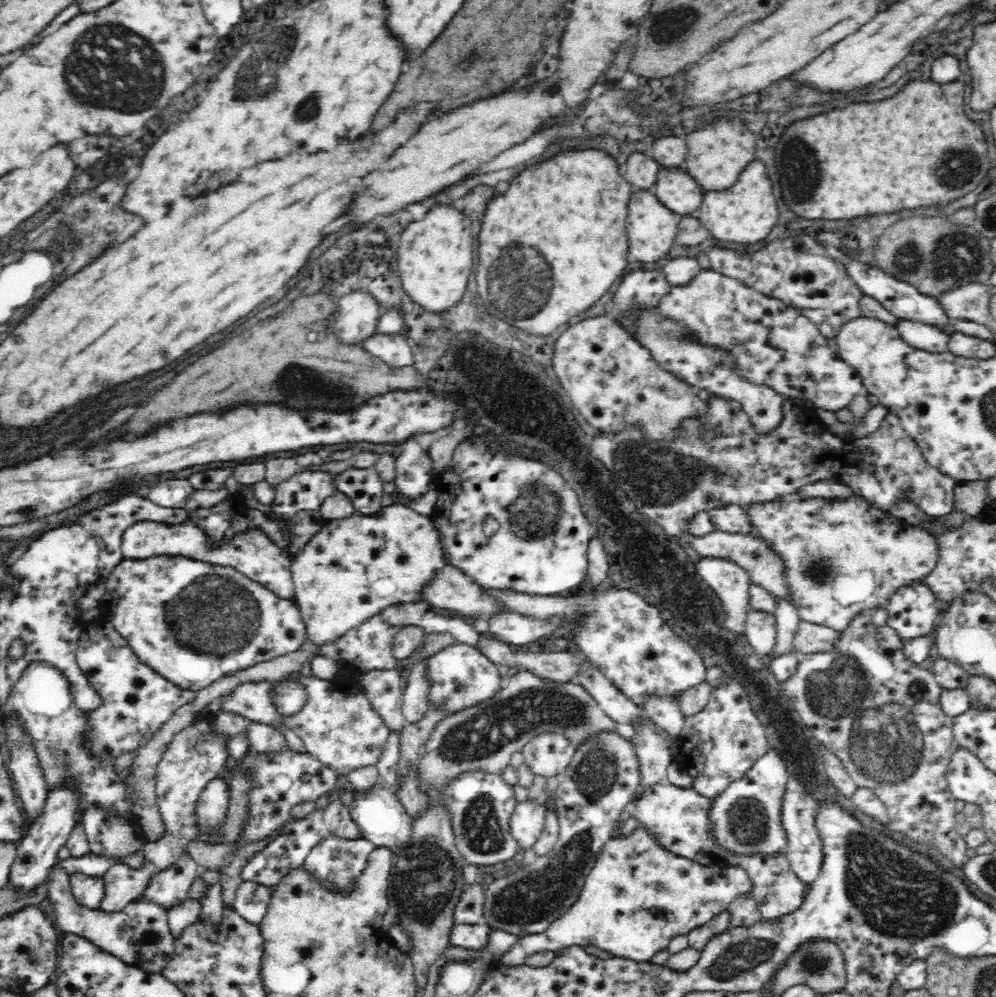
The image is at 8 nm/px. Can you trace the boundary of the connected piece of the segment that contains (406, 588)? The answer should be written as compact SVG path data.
M393 504L376 515L356 512L343 520L331 520L298 555L292 557L293 598L299 606L307 638L315 646L332 643L386 607L425 601L424 590L448 564L435 521L404 504Z

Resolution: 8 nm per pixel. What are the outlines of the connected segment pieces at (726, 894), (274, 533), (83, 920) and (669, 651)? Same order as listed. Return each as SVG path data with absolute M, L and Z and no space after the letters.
M638 826L627 837L611 838L604 844L592 868L589 868L576 900L560 918L552 921L544 932L517 937L496 963L506 967L520 966L535 952L554 952L565 949L568 945L580 945L584 948L591 944L612 953L615 957L636 962L650 961L654 954L666 949L674 936L687 935L693 928L727 910L732 900L750 893L752 888L750 876L742 867L703 865L698 861L670 854L662 850L652 837Z
M241 488L234 494L226 495L220 504L192 512L188 520L205 528L215 540L230 540L246 528L262 527L277 546L285 549L288 535L284 533L282 524L272 523L260 510L252 510L252 504L248 504L248 500L252 500L252 496L245 496L244 489Z
M58 861L49 868L46 883L47 898L54 908L60 930L84 937L126 964L147 973L160 973L161 968L172 960L175 943L167 923L167 911L162 907L152 902L132 901L120 912L102 912L79 905L71 891L69 874Z
M488 590L494 597L502 599L506 610L514 613L532 615L545 619L550 615L560 615L571 625L570 634L573 644L577 646L592 664L600 667L606 678L612 681L622 693L636 703L643 704L646 693L660 693L662 695L678 695L690 690L706 681L706 667L700 650L692 648L687 642L678 637L661 617L661 611L648 604L638 593L630 590L606 590L606 592L571 593L569 595L528 595L516 592L500 592Z

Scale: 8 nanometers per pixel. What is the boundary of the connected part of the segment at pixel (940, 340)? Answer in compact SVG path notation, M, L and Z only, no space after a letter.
M902 319L896 327L906 343L931 353L950 351L950 331L929 324Z

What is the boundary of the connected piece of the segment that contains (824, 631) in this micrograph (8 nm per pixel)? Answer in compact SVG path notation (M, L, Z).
M801 621L796 632L794 645L797 655L814 652L831 652L842 638L844 631L824 624Z

